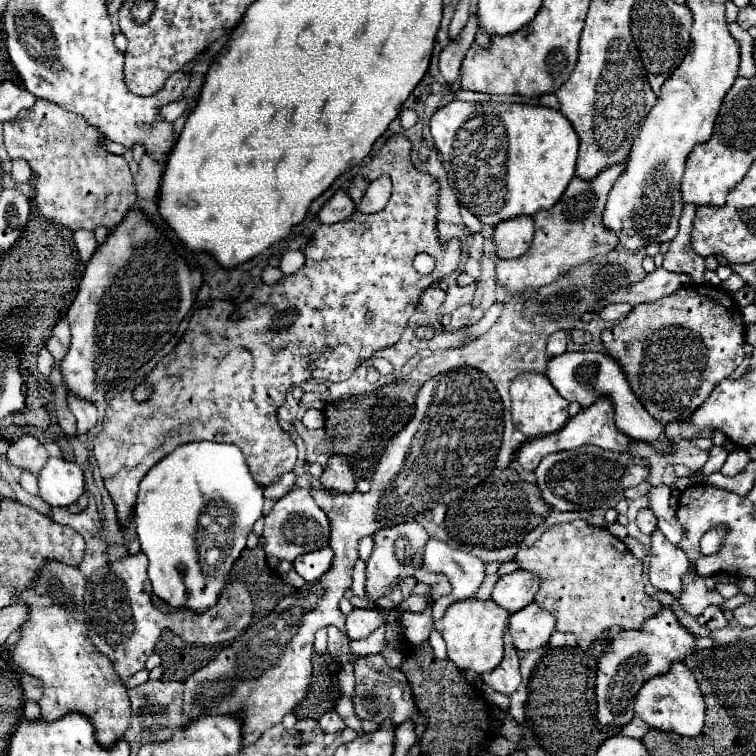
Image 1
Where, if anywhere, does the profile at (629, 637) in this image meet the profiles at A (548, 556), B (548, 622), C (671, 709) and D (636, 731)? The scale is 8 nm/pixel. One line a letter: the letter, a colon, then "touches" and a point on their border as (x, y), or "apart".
A: touches (644, 623)
B: apart
C: touches (650, 678)
D: touches (627, 723)

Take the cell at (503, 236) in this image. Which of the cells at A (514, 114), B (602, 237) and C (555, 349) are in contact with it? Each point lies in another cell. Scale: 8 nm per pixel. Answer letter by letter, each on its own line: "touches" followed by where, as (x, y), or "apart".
A: touches (512, 217)
B: touches (527, 249)
C: apart

